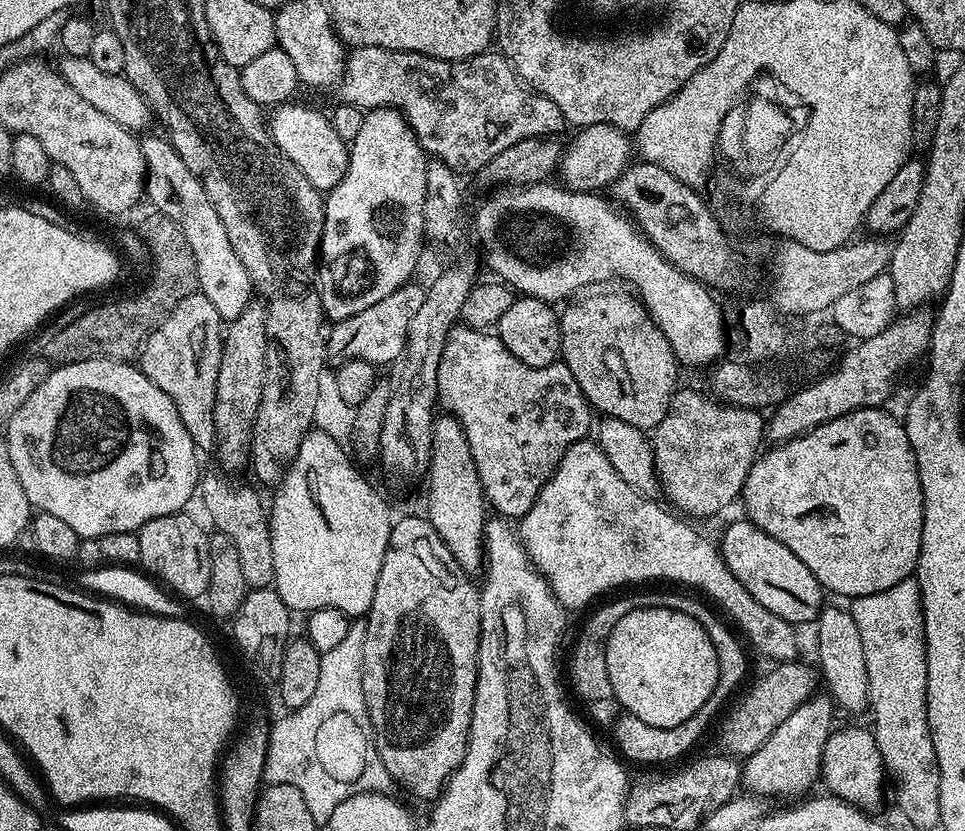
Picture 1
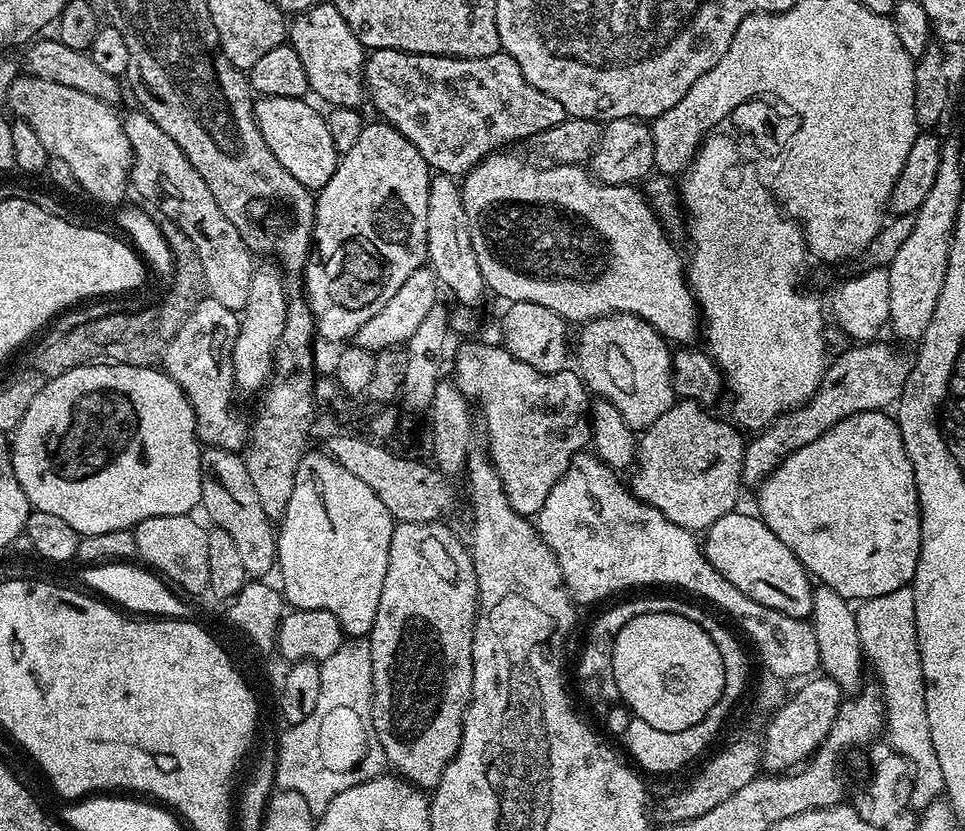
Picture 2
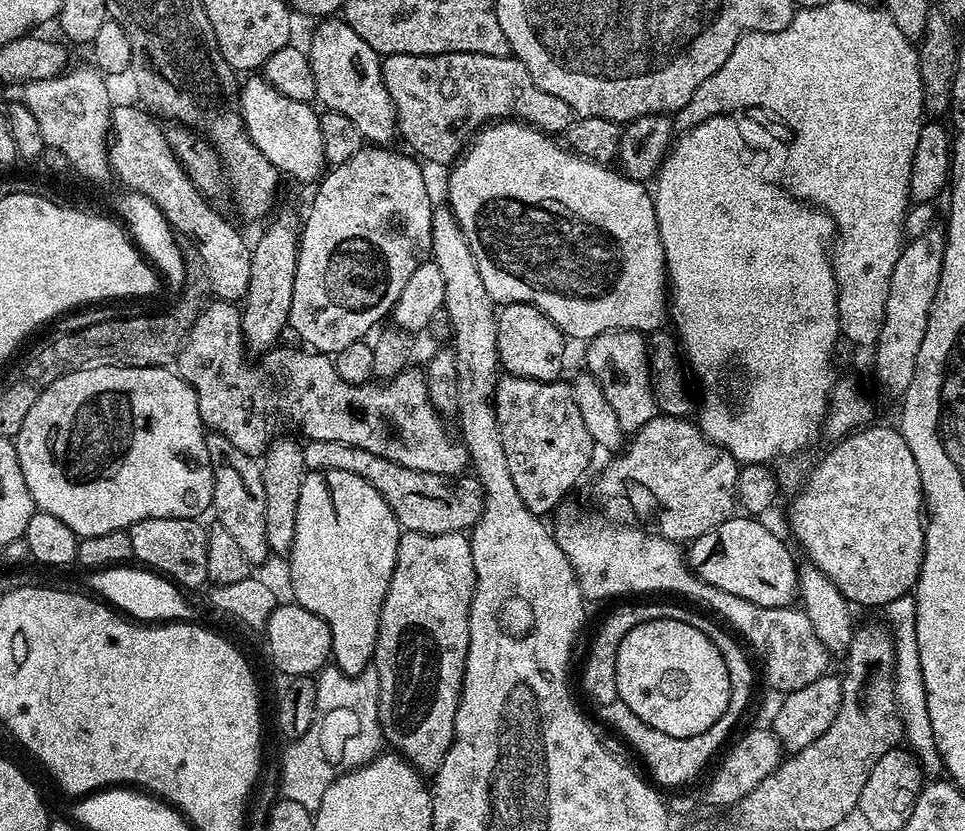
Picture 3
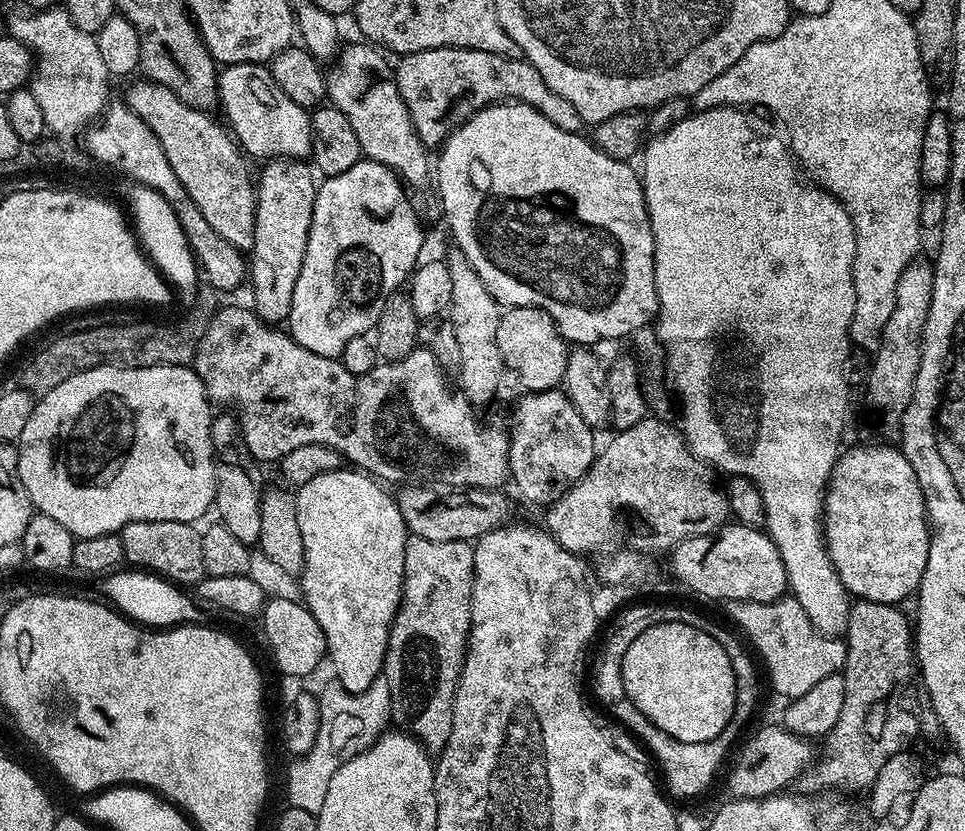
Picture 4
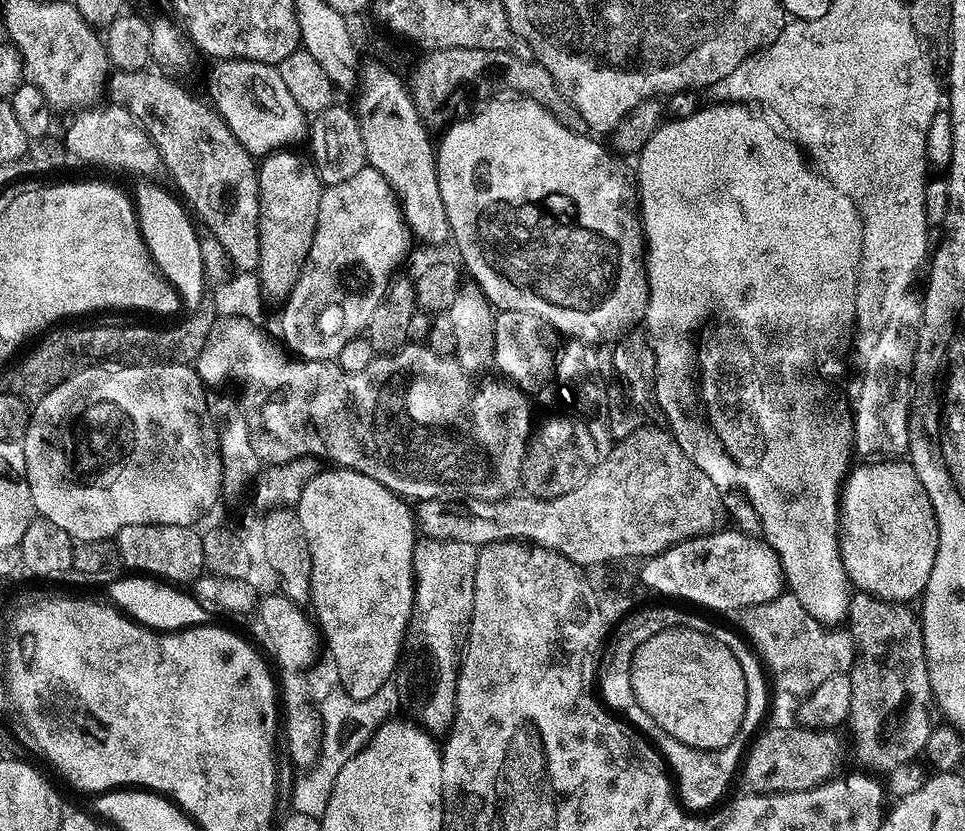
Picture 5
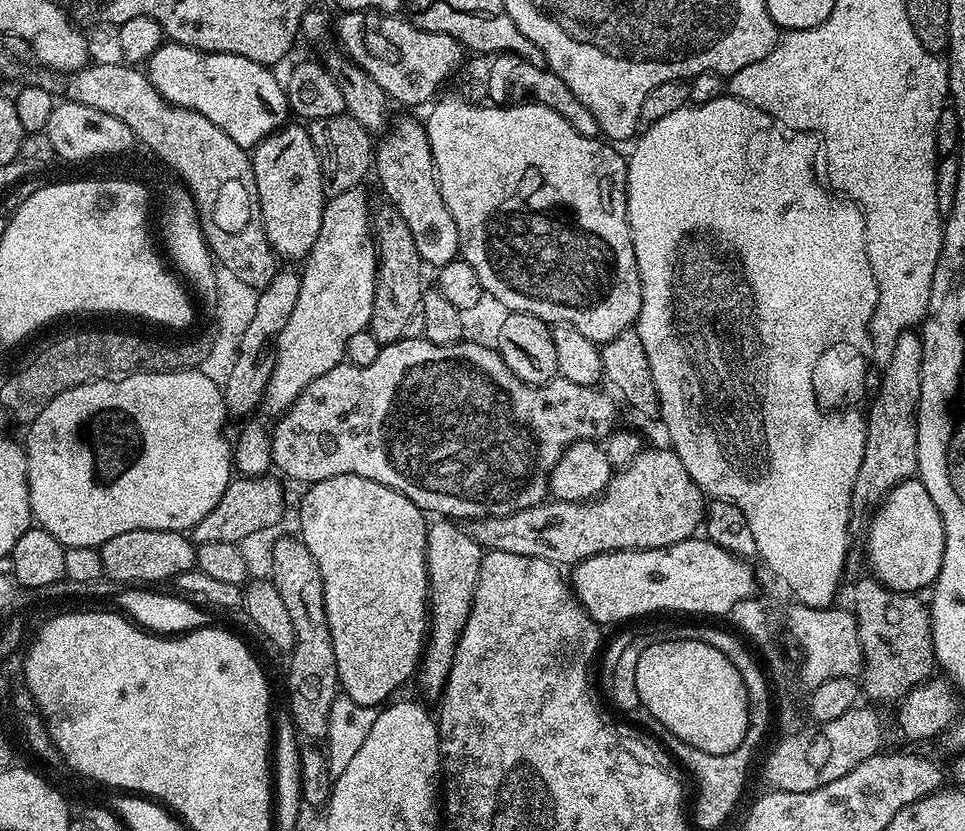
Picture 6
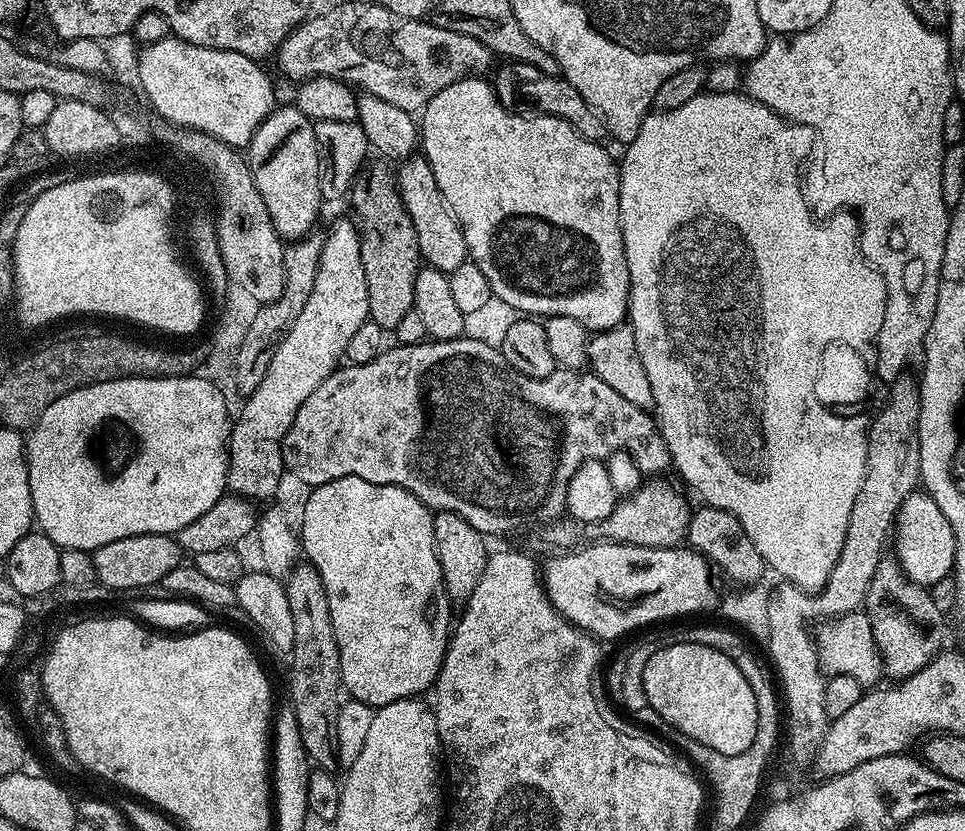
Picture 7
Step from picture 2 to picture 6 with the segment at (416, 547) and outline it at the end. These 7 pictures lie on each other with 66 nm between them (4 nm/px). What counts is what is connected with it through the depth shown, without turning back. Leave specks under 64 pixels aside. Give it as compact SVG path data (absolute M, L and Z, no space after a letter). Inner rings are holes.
M440 518L429 523L426 558L428 559L428 590L430 593L430 627L420 667L416 670L414 684L432 702L439 701L454 662L456 647L462 630L470 618L474 590L482 566L485 549L459 523L448 518Z

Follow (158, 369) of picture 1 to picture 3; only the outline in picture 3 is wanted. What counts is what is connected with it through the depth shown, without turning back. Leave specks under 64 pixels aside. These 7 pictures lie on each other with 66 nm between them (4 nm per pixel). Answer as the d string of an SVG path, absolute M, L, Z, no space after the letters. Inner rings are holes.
M212 302L189 330L174 364L182 379L191 386L198 398L198 414L205 429L225 436L247 456L263 457L264 451L274 439L272 411L276 411L281 412L294 427L300 428L301 434L308 440L358 446L362 450L370 450L370 454L386 458L398 466L406 466L410 470L458 476L469 467L468 448L459 435L454 434L453 429L451 432L444 425L447 424L445 417L432 405L423 371L415 372L415 367L409 366L392 380L351 385L338 374L333 361L327 355L315 350L304 352L277 346L263 353L259 357L260 364L251 368L244 361L246 345L241 309L232 302Z

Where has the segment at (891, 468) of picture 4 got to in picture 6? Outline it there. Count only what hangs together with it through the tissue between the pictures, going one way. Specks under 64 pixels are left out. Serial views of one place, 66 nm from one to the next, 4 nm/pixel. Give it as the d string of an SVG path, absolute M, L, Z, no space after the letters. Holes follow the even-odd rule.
M918 478L904 480L894 486L886 499L871 513L872 521L868 524L868 564L872 567L871 575L885 588L905 594L916 594L935 584L942 570L942 556L946 550L946 530L938 506L926 486Z

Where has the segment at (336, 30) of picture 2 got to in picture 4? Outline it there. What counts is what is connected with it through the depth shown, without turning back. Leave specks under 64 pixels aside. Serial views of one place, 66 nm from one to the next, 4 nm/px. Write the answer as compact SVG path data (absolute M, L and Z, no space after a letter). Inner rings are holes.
M367 42L359 43L344 48L338 56L340 65L332 73L327 73L327 99L331 107L342 110L342 114L350 118L354 134L358 134L361 153L367 159L396 173L409 189L424 188L430 184L429 149L418 138L410 110L396 85L393 69L384 61L385 53Z

